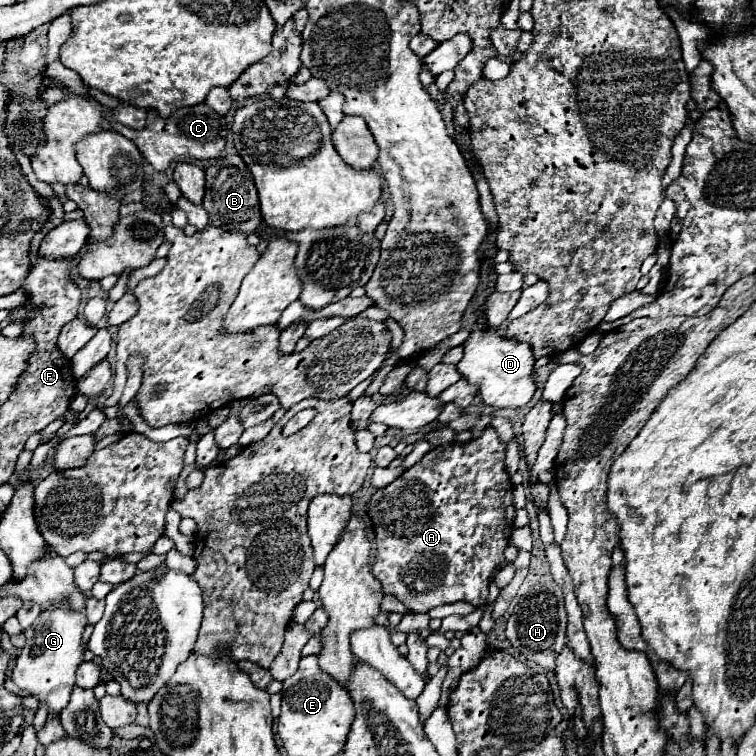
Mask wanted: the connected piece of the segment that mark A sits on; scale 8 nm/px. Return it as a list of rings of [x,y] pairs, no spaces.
[[[488,427],[482,437],[472,443],[454,443],[432,449],[414,467],[406,469],[402,477],[372,495],[368,503],[376,547],[372,571],[382,583],[382,591],[398,597],[408,611],[428,613],[438,605],[456,601],[468,601],[476,607],[488,603],[488,587],[500,569],[500,563],[504,563],[504,549],[508,545],[508,535],[512,535],[512,523],[516,517],[510,477],[504,467],[504,449],[506,445],[498,439],[496,431]]]

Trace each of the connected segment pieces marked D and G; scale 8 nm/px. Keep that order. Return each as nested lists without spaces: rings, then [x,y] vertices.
[[[474,325],[468,339],[462,343],[462,349],[462,359],[456,369],[462,377],[466,377],[466,381],[480,387],[480,397],[486,405],[492,405],[496,409],[522,407],[532,399],[536,383],[532,377],[534,355],[530,345],[502,337],[494,329]]]
[[[62,601],[60,607],[42,611],[30,629],[24,631],[26,645],[18,655],[12,681],[24,691],[32,691],[48,707],[48,713],[60,713],[66,701],[70,701],[70,691],[76,685],[76,669],[84,663],[86,647],[82,645],[82,633],[86,625],[86,611],[70,611],[68,603]]]

